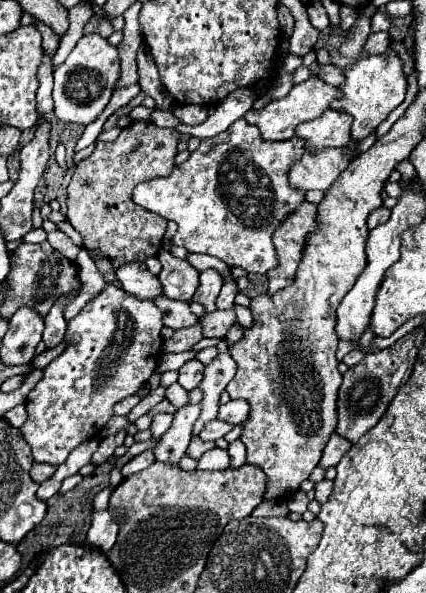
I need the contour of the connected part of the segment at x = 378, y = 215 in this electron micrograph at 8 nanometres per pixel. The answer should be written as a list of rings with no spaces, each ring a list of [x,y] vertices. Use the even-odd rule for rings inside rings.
[[[378,207],[378,209],[374,209],[370,215],[368,215],[368,229],[374,229],[376,225],[380,225],[380,223],[384,223],[386,219],[390,217],[390,209],[386,209],[386,207]]]

